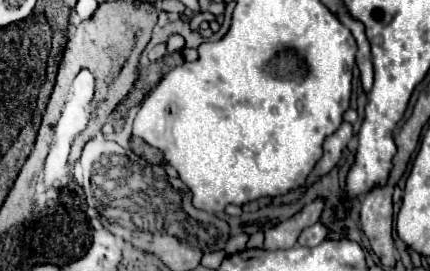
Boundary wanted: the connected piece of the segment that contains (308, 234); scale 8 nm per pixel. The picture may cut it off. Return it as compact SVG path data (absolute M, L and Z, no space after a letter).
M315 223L313 227L309 227L301 233L299 243L305 245L305 247L315 247L325 239L325 233L327 233L327 227L323 223Z

